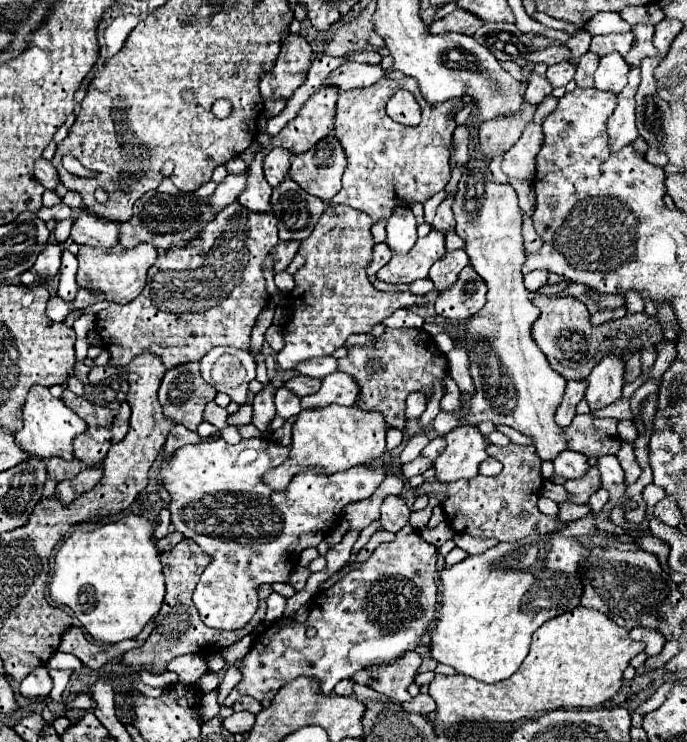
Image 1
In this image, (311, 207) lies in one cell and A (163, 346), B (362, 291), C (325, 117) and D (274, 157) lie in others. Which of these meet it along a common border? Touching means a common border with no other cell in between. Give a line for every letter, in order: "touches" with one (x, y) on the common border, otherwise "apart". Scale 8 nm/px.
A: touches (276, 226)
B: touches (315, 224)
C: apart
D: touches (281, 181)

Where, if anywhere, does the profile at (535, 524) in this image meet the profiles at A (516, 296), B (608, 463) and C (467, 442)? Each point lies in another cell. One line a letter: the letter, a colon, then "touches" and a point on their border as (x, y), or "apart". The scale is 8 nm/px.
A: touches (537, 453)
B: apart
C: touches (457, 480)

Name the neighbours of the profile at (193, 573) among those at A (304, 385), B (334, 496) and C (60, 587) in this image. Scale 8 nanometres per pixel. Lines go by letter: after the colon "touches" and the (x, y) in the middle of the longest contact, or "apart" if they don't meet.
A: apart
B: touches (247, 622)
C: touches (164, 584)

